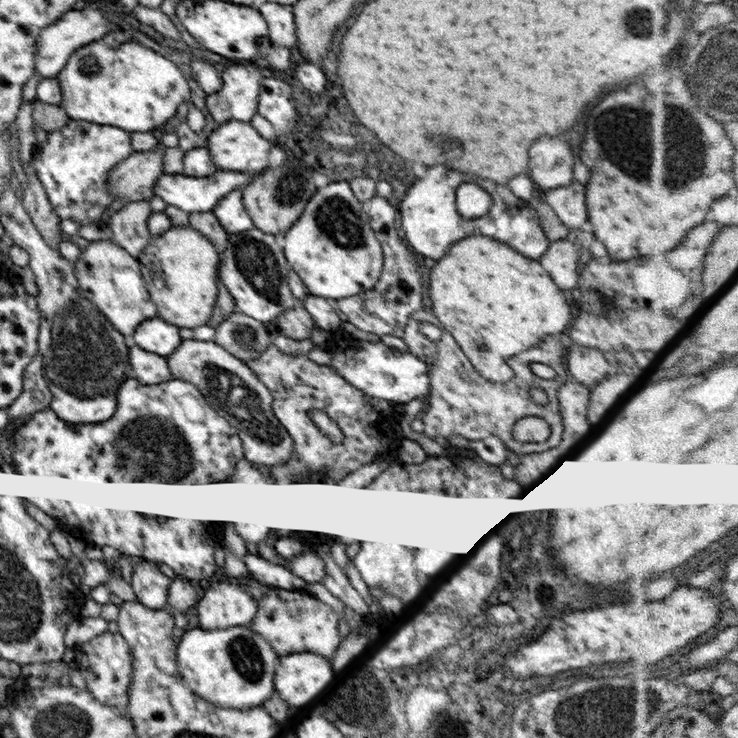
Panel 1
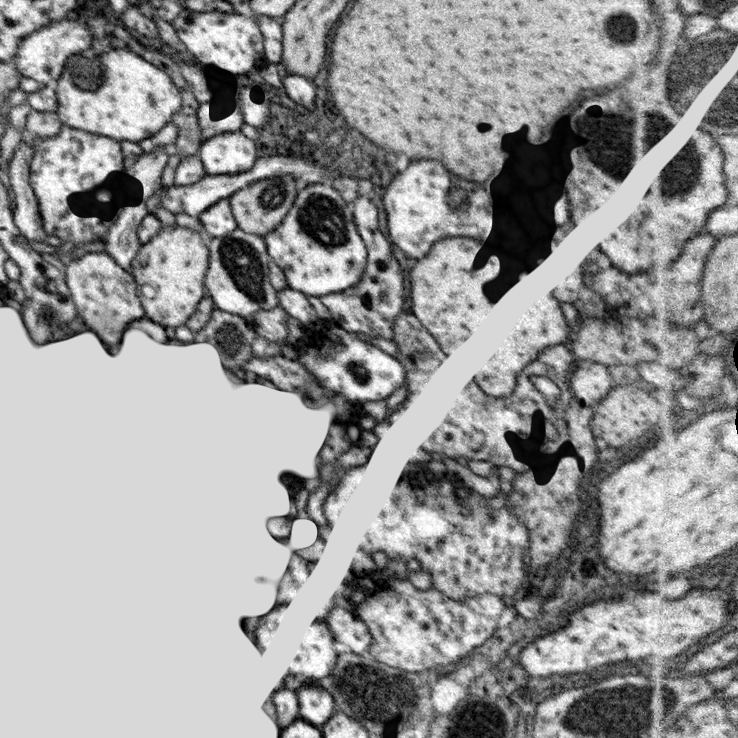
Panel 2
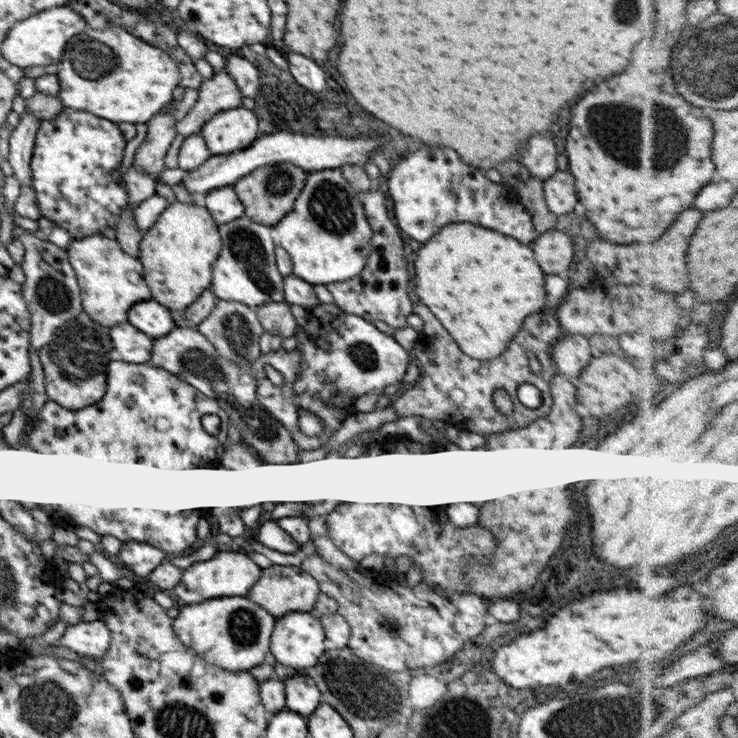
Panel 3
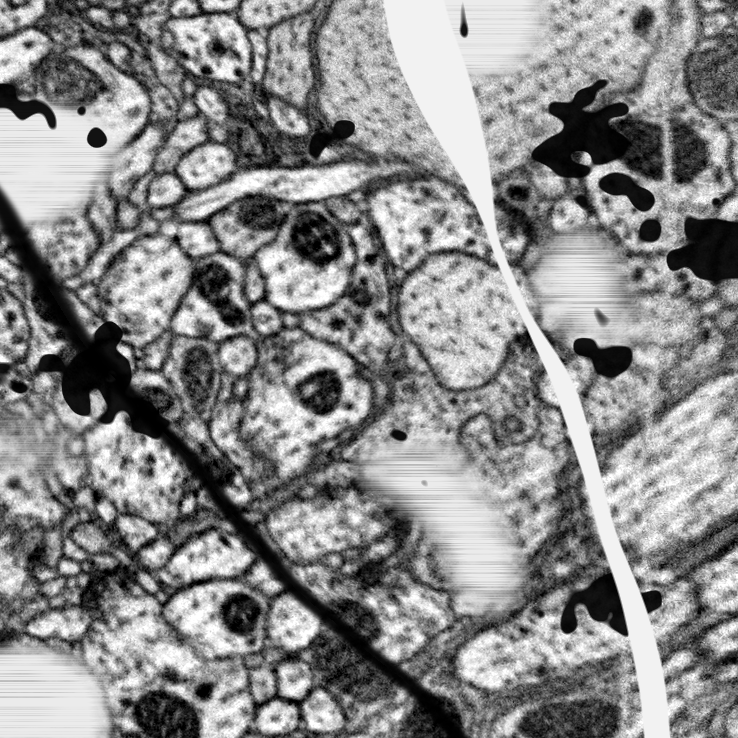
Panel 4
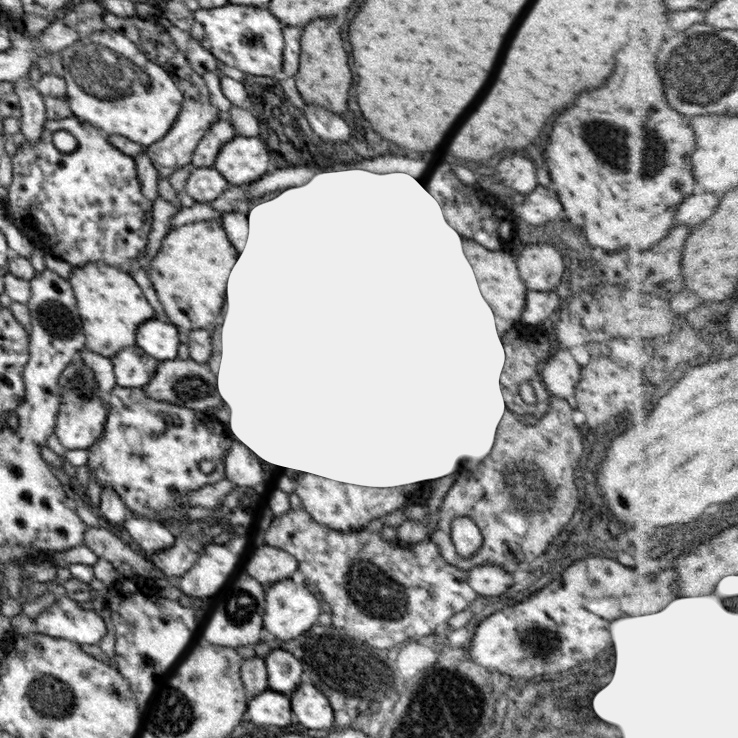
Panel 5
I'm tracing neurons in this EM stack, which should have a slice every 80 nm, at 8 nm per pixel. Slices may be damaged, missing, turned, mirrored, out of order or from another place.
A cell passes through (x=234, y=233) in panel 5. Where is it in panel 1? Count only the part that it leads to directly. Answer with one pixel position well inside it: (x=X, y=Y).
(x=232, y=215)

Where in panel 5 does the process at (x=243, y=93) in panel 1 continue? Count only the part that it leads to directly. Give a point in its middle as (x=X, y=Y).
(x=222, y=131)

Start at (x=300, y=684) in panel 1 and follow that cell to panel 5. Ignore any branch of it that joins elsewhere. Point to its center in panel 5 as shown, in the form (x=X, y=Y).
(x=291, y=610)

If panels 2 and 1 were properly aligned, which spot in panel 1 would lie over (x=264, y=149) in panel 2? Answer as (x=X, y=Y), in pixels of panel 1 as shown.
(x=275, y=142)

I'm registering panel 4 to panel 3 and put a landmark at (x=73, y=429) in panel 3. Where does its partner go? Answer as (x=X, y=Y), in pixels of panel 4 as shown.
(x=79, y=445)

